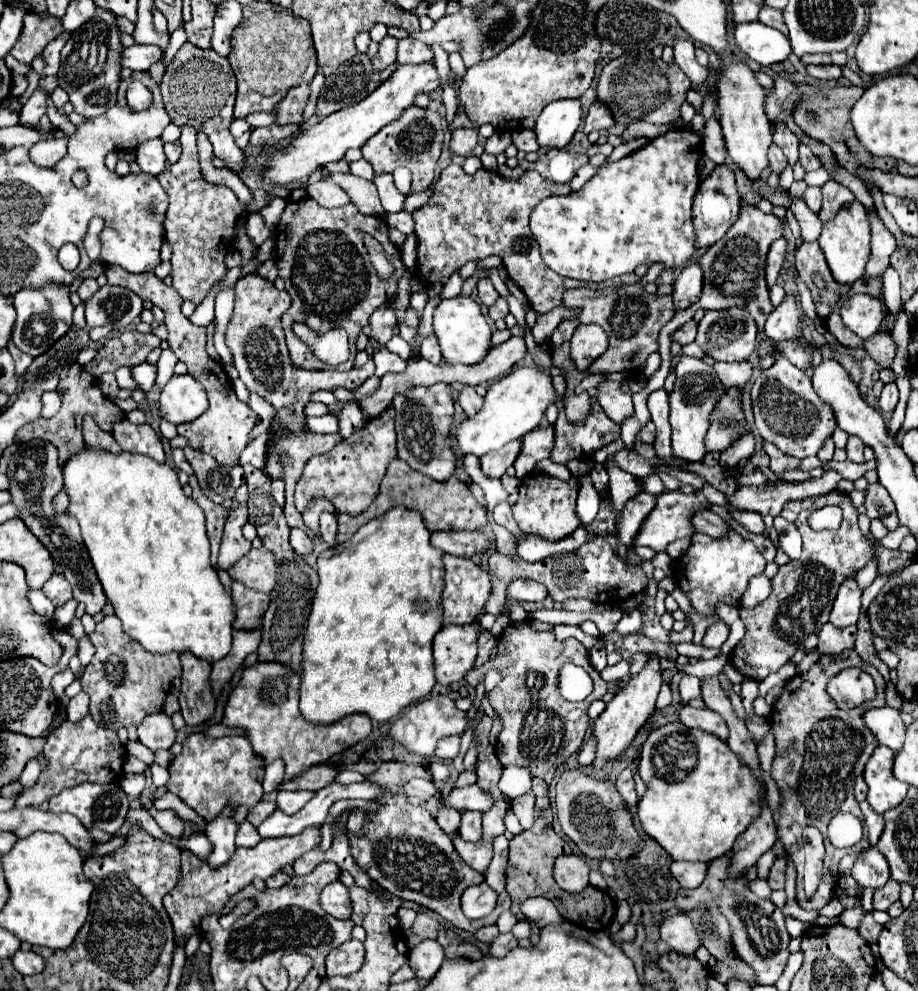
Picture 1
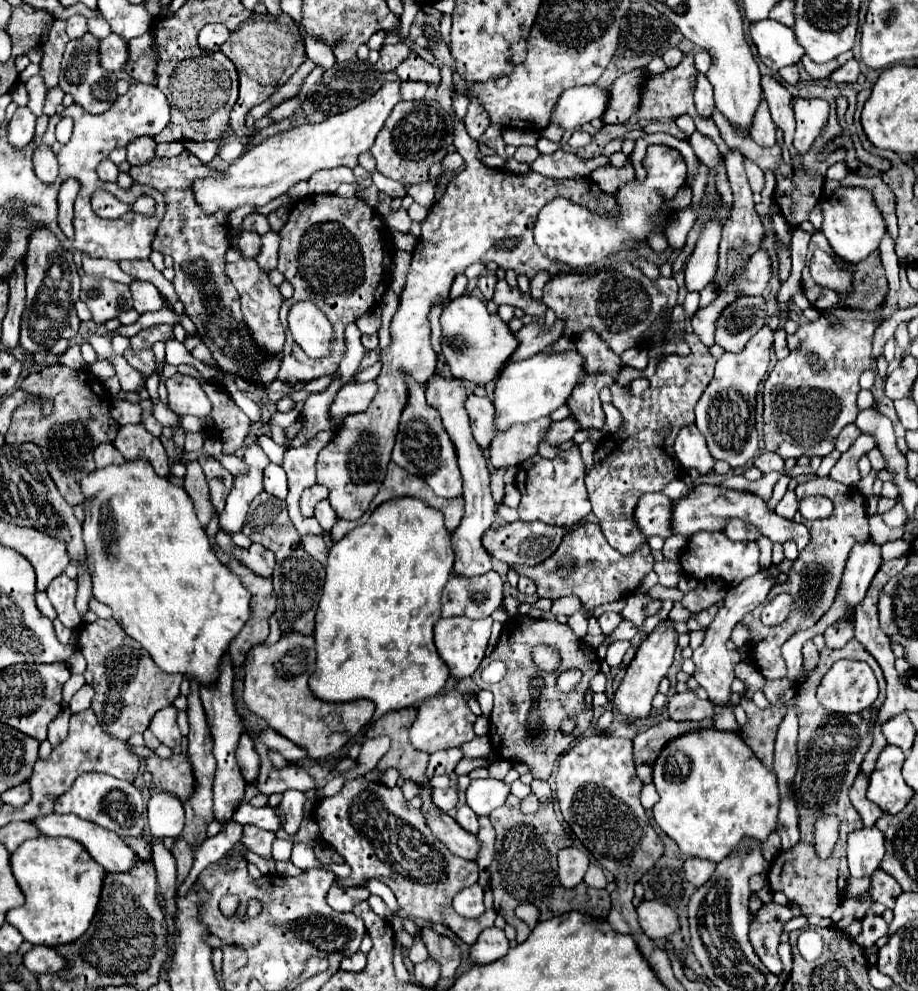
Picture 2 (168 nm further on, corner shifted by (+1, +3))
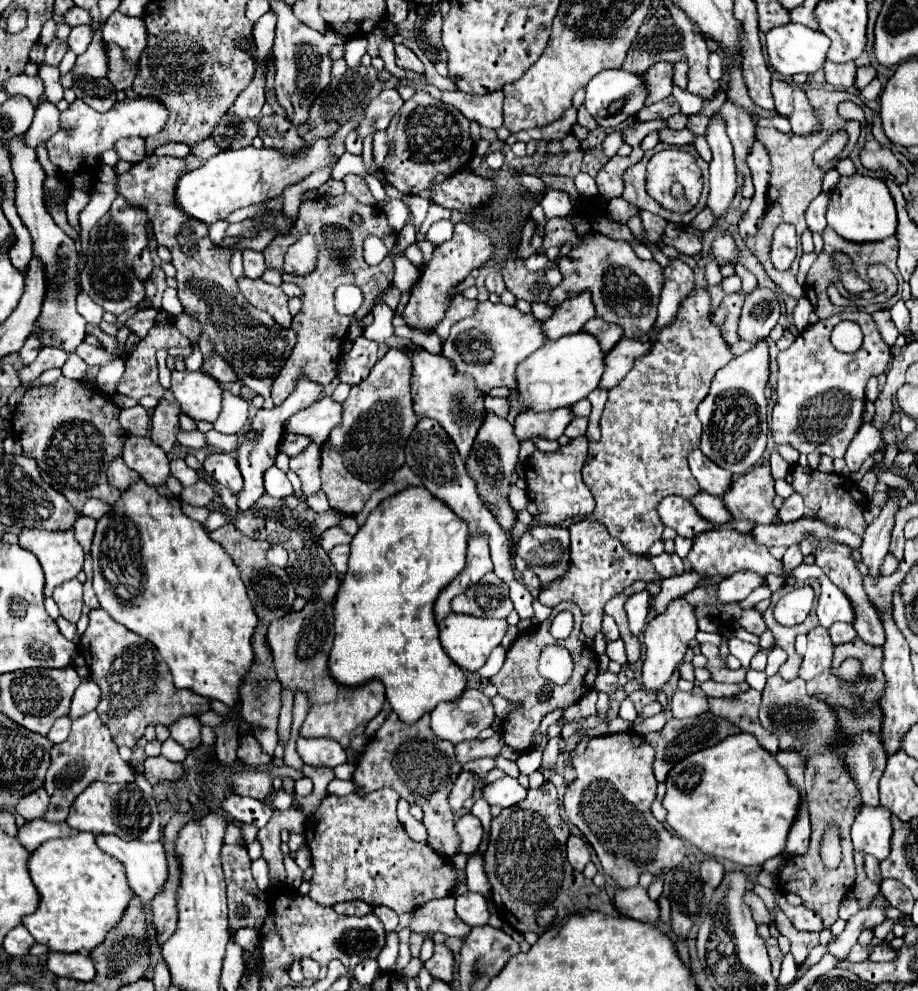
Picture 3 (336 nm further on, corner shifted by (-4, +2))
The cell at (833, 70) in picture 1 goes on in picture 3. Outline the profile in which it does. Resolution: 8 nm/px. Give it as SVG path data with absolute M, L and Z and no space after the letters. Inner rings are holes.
M862 66L856 72L856 88L862 90L866 84L870 84L876 78L876 70L872 66Z

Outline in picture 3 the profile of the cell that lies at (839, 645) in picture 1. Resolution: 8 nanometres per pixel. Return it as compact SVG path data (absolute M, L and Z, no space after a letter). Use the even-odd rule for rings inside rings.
M836 622L828 628L830 632L830 638L832 642L838 646L838 644L846 644L846 642L852 642L856 638L856 632L852 628L852 624L846 624L846 622Z

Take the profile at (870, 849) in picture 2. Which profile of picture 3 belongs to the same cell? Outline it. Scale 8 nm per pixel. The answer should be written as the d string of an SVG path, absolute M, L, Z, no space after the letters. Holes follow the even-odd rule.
M862 806L854 824L852 824L852 842L854 850L864 856L874 856L876 860L884 860L890 854L890 810L884 806Z

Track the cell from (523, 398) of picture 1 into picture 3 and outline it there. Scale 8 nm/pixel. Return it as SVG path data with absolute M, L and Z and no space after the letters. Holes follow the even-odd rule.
M586 332L564 336L556 342L546 342L516 368L516 400L522 410L550 412L568 408L596 390L604 372L604 354L598 340Z

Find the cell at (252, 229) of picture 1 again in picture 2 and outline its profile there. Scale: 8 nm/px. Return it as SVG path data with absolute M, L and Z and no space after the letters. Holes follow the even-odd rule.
M249 231L241 233L241 237L239 237L239 253L241 253L241 257L255 259L259 255L259 251L261 251L261 237L257 233L249 233Z

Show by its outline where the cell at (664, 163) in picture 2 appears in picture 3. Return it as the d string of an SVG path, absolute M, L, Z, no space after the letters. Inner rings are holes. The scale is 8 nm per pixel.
M662 150L662 152L656 152L650 162L648 162L648 172L646 172L646 186L650 190L650 196L654 198L663 208L684 214L684 212L690 211L699 201L702 191L702 172L700 168L696 166L694 158L688 154L688 152L682 152L682 150ZM672 182L679 182L684 190L685 195L682 198L675 199L670 196L670 186Z

